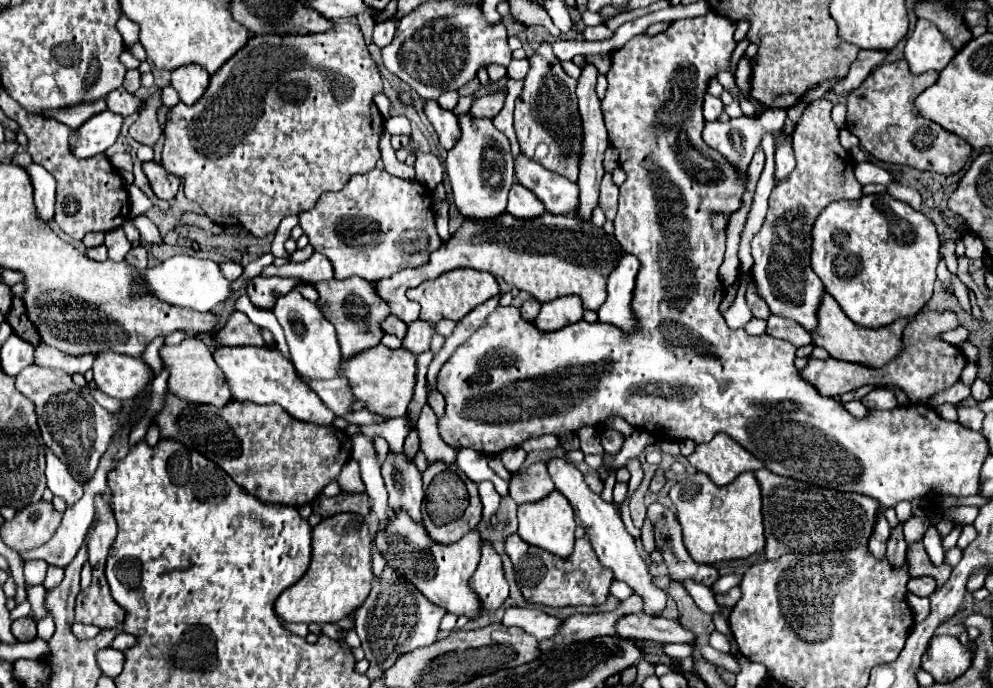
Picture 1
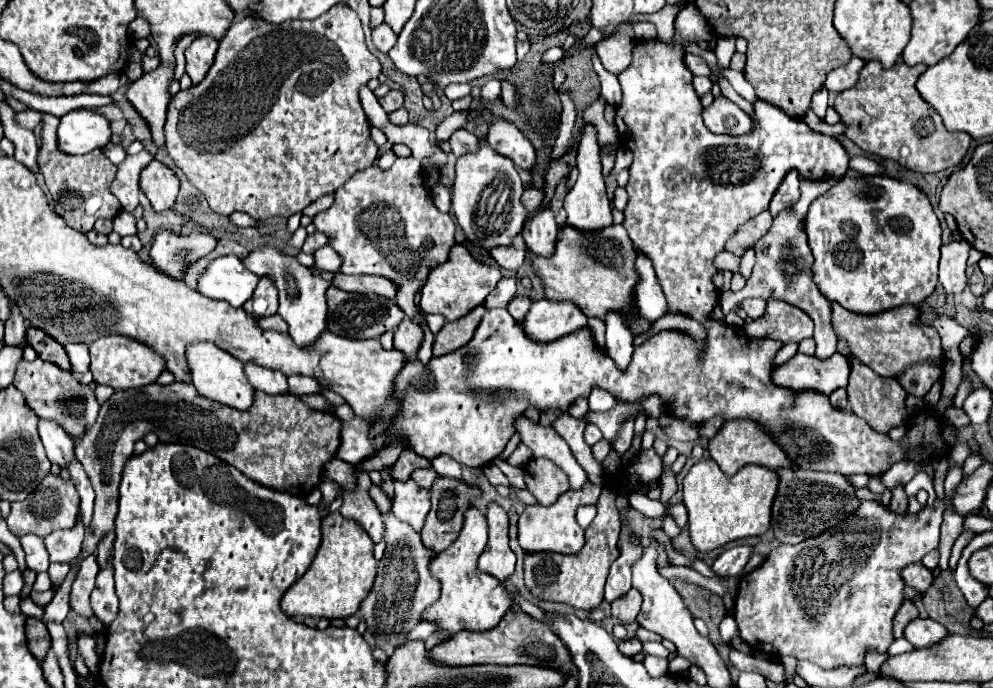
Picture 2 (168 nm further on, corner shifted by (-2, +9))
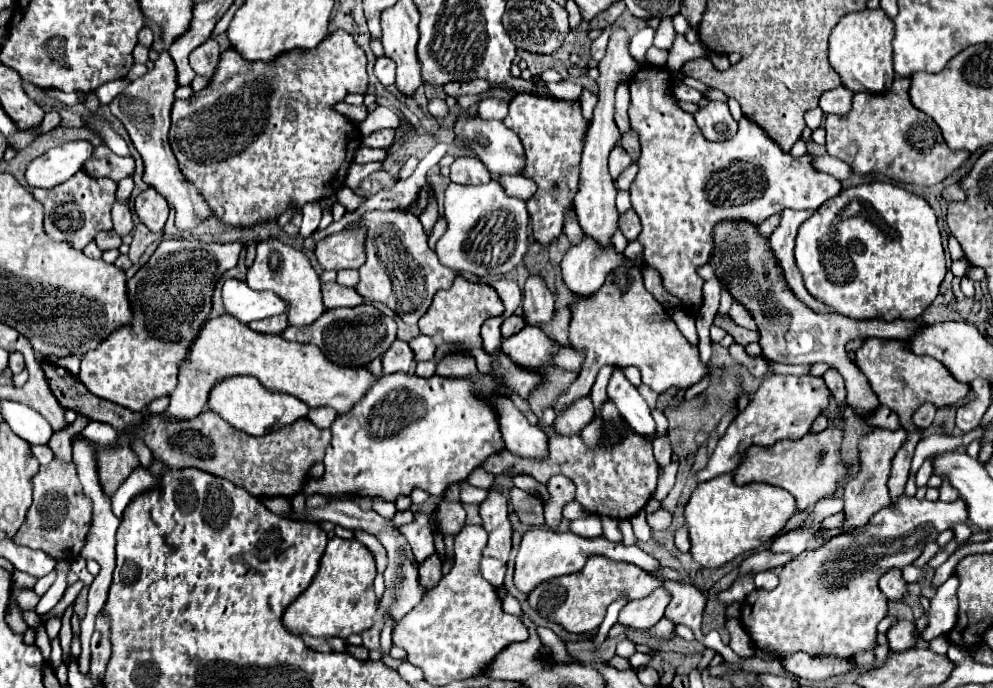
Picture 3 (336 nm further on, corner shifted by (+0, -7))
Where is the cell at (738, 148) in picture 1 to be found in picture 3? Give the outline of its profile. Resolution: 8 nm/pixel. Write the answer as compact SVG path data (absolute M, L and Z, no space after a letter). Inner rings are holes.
M710 102L704 108L698 108L698 112L694 112L694 118L708 140L728 140L738 130L738 124L730 116L728 104L724 102Z

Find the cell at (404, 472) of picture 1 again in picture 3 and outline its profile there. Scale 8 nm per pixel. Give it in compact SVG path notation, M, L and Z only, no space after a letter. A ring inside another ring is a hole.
M416 514L416 520L412 524L400 526L398 530L410 542L414 558L418 564L422 564L426 560L426 556L434 554L434 536L432 536L432 530L428 528L428 516L426 514Z

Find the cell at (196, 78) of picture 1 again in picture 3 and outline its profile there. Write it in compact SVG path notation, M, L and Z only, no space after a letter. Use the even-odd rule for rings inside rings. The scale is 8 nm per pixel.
M206 40L200 44L192 54L190 54L190 66L198 76L212 76L220 60L218 52L218 42L216 40Z

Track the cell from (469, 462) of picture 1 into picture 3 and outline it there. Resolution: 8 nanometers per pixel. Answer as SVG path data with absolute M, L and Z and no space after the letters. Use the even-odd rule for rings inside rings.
M588 516L588 518L580 518L580 520L574 520L570 524L570 530L574 534L580 534L584 538L596 538L596 536L602 536L602 522L600 522L600 516Z

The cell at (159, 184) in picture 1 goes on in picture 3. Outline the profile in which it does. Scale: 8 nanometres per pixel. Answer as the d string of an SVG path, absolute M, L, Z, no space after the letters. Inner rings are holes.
M152 188L144 190L134 200L134 210L136 210L136 216L140 218L140 222L152 232L162 232L162 228L168 220L168 212L170 212L168 202Z

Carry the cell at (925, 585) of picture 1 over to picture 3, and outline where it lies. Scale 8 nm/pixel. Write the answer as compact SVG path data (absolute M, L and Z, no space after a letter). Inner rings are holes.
M892 568L880 580L880 590L886 594L888 600L900 600L906 594L906 582L902 580L902 572Z

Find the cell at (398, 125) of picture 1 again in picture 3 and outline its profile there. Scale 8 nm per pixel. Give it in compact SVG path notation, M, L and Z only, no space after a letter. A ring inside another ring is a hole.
M378 130L378 132L372 132L370 136L364 136L362 138L362 144L364 146L370 146L370 148L384 148L388 144L392 144L394 140L394 130Z

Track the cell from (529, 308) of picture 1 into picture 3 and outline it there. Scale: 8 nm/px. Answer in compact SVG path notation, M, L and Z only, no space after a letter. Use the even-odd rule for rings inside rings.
M508 316L508 318L504 318L504 324L500 326L502 338L510 338L512 334L520 332L524 326L526 326L526 322L520 316Z

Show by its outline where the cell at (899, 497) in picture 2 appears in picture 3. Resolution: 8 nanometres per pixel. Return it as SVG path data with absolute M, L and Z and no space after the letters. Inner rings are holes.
M868 338L864 342L864 346L856 350L856 364L862 370L862 374L868 378L868 382L870 382L872 390L876 392L880 404L884 404L892 412L896 412L898 418L900 418L900 426L908 432L906 442L900 446L900 450L896 452L896 456L892 460L892 470L890 470L890 480L888 480L890 496L892 496L892 500L896 500L904 492L904 484L908 480L914 448L922 438L921 429L912 424L912 414L916 412L916 408L920 408L926 402L934 404L938 410L954 406L962 398L968 396L970 386L960 384L948 372L948 368L944 368L944 364L940 364L932 356L916 356L916 354L912 354L902 340Z

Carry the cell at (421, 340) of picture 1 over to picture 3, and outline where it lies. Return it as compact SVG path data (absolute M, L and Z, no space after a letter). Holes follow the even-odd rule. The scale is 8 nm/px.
M394 340L388 352L382 356L382 368L384 374L394 374L394 372L408 372L414 362L414 352L410 346L402 340Z

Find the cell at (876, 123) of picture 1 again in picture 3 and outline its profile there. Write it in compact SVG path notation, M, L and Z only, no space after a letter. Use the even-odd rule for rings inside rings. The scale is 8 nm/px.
M896 78L884 94L854 94L848 116L828 114L824 122L826 152L844 160L854 174L878 172L896 182L920 186L934 186L950 176L970 158L970 152L948 148L936 122L910 104L908 88L908 78Z

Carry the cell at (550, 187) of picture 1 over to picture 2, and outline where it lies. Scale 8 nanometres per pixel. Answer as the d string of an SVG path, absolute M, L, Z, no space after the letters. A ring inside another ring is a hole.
M508 120L492 122L486 140L492 144L496 152L512 158L512 162L524 170L532 170L536 166L536 150L532 142Z

